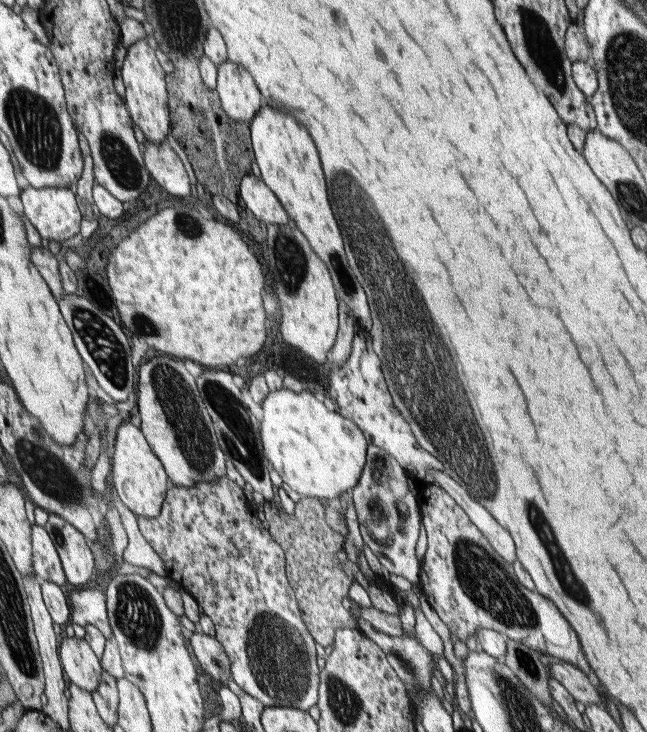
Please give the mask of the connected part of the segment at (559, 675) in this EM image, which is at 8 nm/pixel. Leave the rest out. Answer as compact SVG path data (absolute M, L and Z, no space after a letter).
M547 656L547 662L549 662L549 668L547 668L549 678L557 680L573 696L573 700L583 704L589 704L589 702L603 704L599 690L591 686L591 678L583 674L577 666L561 662L561 660L553 660L549 656Z

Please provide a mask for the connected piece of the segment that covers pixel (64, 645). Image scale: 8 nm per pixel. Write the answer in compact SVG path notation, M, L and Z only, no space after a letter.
M63 634L59 638L57 652L65 680L85 688L87 692L93 692L101 680L103 668L99 666L101 660L95 656L89 644L83 638L69 638Z

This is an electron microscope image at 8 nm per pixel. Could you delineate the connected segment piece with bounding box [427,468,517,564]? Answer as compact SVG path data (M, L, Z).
M427 468L427 474L431 474L435 486L441 486L465 510L471 524L475 524L479 528L479 532L487 538L491 550L499 558L503 558L505 562L513 564L517 558L515 558L515 552L513 552L513 540L509 538L509 532L481 504L477 504L465 492L465 488L461 484L457 484L451 476L447 476L447 474L443 474L441 470L435 470L435 468Z

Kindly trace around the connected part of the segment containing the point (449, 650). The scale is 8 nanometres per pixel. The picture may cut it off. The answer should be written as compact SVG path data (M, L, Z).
M421 594L419 596L419 608L421 612L425 614L425 618L429 620L429 624L433 626L433 630L441 636L443 640L443 658L451 664L453 668L453 676L455 676L455 702L457 702L457 708L465 714L471 714L471 702L469 702L469 696L467 696L467 686L465 686L465 678L463 678L463 660L455 658L453 656L453 644L449 640L449 628L445 626L445 622L435 614L435 610L429 606L427 602L427 596Z

